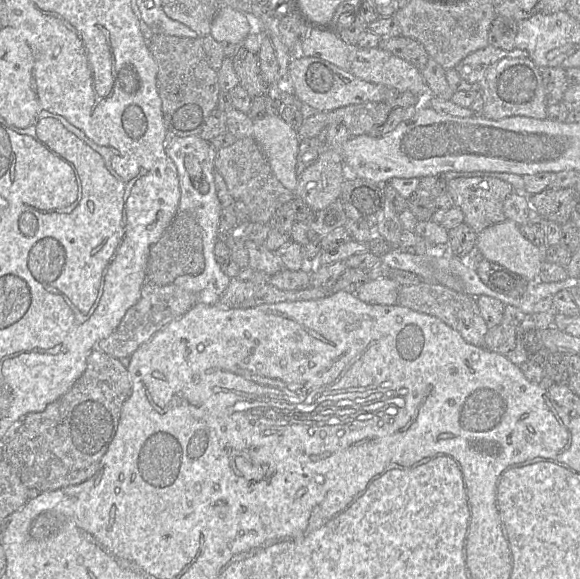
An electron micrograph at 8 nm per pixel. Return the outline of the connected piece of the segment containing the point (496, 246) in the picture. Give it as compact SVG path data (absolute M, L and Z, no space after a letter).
M505 220L491 225L477 234L476 248L481 257L537 280L543 250L529 241L514 221Z

